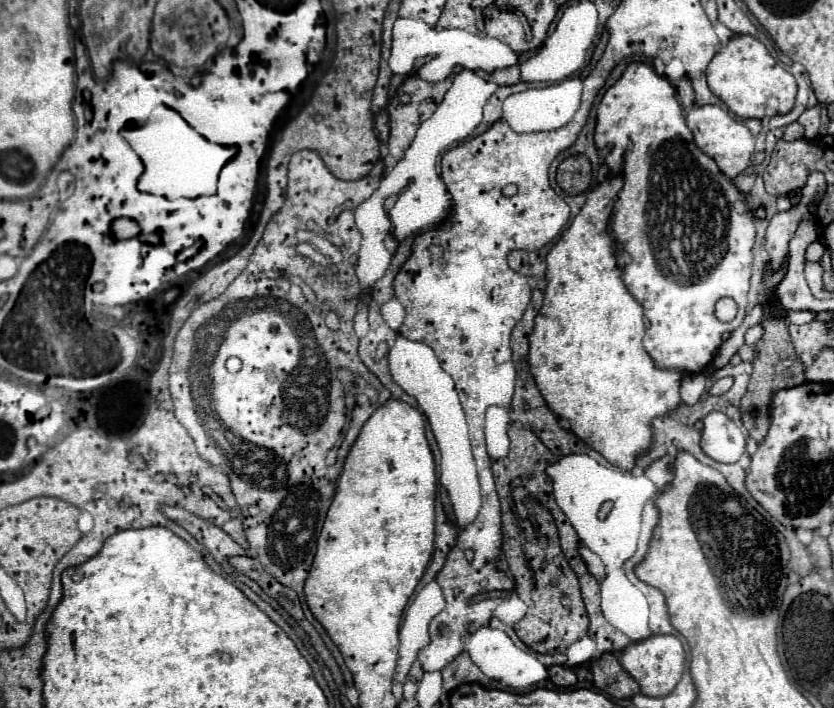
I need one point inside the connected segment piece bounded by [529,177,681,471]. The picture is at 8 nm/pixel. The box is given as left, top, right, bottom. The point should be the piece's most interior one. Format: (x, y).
(586, 353)

